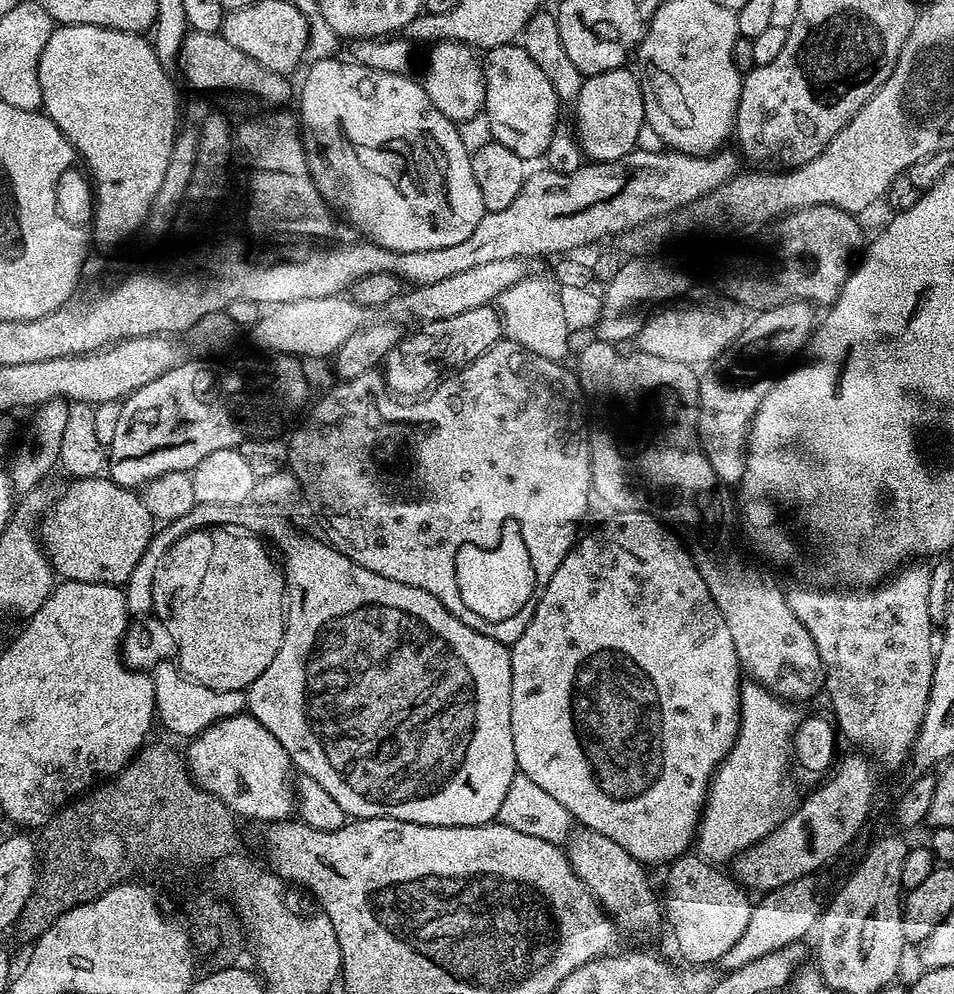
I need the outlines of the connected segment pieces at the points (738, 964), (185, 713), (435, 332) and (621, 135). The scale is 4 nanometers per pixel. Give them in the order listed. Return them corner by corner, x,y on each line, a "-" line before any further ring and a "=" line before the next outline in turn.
815,875
803,876
794,882
786,882
786,886
778,886
763,893
759,897
760,901
755,901
742,938
718,961
719,967
733,972
746,966
746,962
754,962
754,958
762,958
762,954
770,954
774,950
780,950
782,946
797,944
805,939
803,936
811,937
819,925
822,911
820,888
816,885
816,879
=
172,662
159,663
151,673
154,694
156,695
155,719
168,732
176,736
191,738
197,736
219,720
231,716
241,715
246,708
246,696
243,691
215,692
198,682
190,681
184,677
177,665
=
492,304
454,314
454,318
438,318
429,324
420,324
417,329
409,336
408,333
401,335
400,341
382,361
382,375
388,383
388,391
400,398
419,398
431,392
438,378
449,370
465,368
502,339
501,317
=
625,66
623,68
615,68
614,70
606,70
602,74
594,74
593,76
584,77
584,85
578,94
578,98
574,101
574,108
576,108
576,128
574,127
574,135
580,144
580,151
589,161
603,162
606,160
617,160
626,154
637,151
636,143
638,142
638,130
646,127
644,119
644,99
642,98
642,86
640,85
640,76
635,71
631,72
631,67

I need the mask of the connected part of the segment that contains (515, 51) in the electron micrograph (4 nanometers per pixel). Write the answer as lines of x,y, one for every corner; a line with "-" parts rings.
516,42
487,49
482,67
486,86
482,115
489,120
493,141
506,146
506,150
514,150
526,162
533,162
539,156
541,159
558,130
556,119
562,108
554,86
550,86
550,78
542,74
538,62

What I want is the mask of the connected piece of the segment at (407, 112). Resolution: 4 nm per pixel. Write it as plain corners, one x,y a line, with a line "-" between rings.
347,59
344,60
320,60
317,64
312,64
308,68
308,73
304,76
304,85
298,88
298,100
300,96
300,112
298,111
298,127
300,135
304,141
304,153
306,154
306,162
310,166
310,174
314,178
314,186
318,186
318,194
322,194
322,198
328,203
333,213
345,216
354,227
360,231
361,237
367,238
371,243
376,244
380,248
386,250
394,250
395,252
414,252
416,250
442,250
442,246
455,246
457,242
463,242
466,238
470,238
470,234
474,234
474,230
478,226
478,222
483,218
484,203
482,202
482,190
478,190
478,182
474,182
474,170
472,169
472,158
462,141
458,136
457,125
450,118
446,118
446,114
442,114
442,110
438,110
438,106
434,106
434,102
430,102
430,94
426,94
423,83
419,79
412,80
411,75
403,76
402,74
390,74
389,72
379,72
378,70
370,70
361,64
354,64

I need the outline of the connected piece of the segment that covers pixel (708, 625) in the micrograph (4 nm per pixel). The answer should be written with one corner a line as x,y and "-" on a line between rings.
618,512
609,517
601,528
577,539
558,570
554,570
554,578
550,578
546,590
542,590
542,598
526,630
522,630
522,634
510,645
510,730
514,758
519,775
542,786
546,794
561,797
577,825
592,828
618,842
622,850
645,866
664,866
685,855
691,844
693,847
712,776
736,741
740,729
742,669
734,650
734,638
730,638
726,621
722,614
718,614
718,606
714,606
714,598
710,598
710,590
706,590
706,582
702,582
702,574
698,574
698,566
692,561
692,553
682,543
681,537
671,527
645,512

